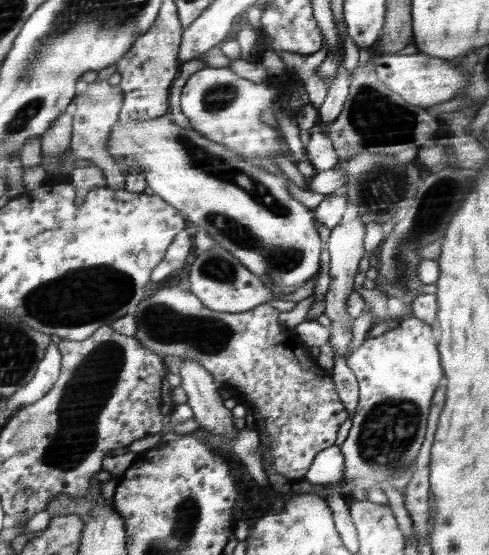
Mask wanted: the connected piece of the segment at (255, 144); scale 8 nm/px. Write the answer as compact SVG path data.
M205 65L187 79L181 91L181 109L190 121L191 129L203 134L221 145L229 145L229 149L237 149L247 162L263 167L262 161L273 161L274 156L283 154L282 139L275 128L261 123L262 111L265 105L271 107L279 94L279 89L265 85L263 81L253 82L239 77L232 68L210 67Z

